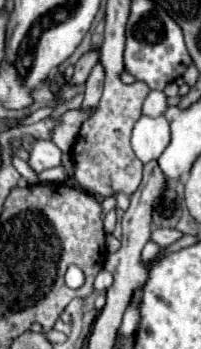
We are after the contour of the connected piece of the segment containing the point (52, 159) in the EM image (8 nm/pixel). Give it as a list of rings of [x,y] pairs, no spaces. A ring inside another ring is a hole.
[[[37,138],[33,144],[31,144],[31,150],[29,150],[29,160],[27,164],[31,166],[31,170],[35,170],[37,174],[47,170],[47,168],[55,168],[61,164],[61,156],[63,152],[51,142],[51,140],[41,140]]]

